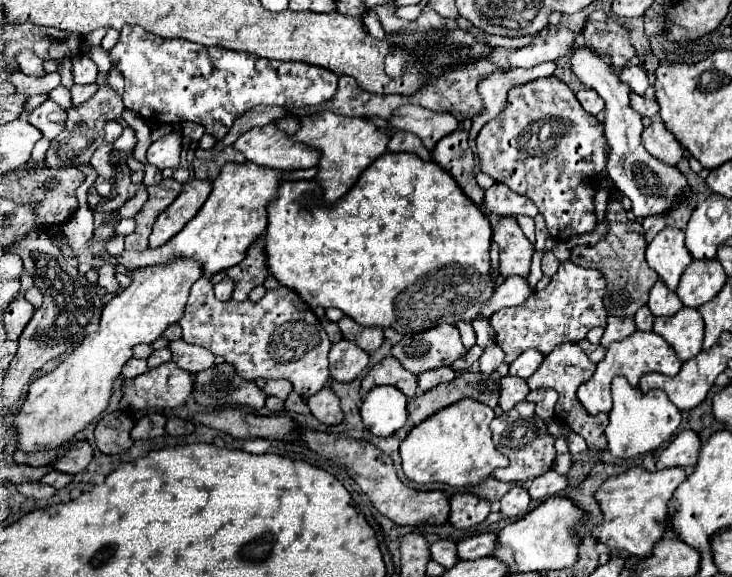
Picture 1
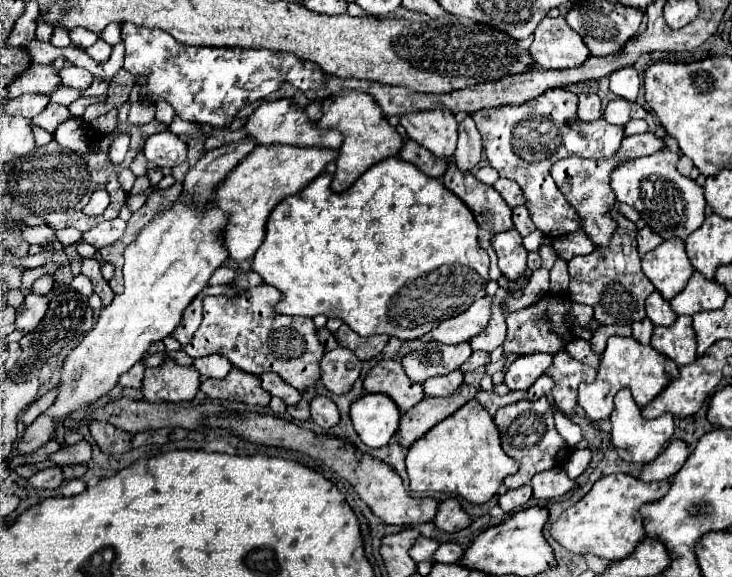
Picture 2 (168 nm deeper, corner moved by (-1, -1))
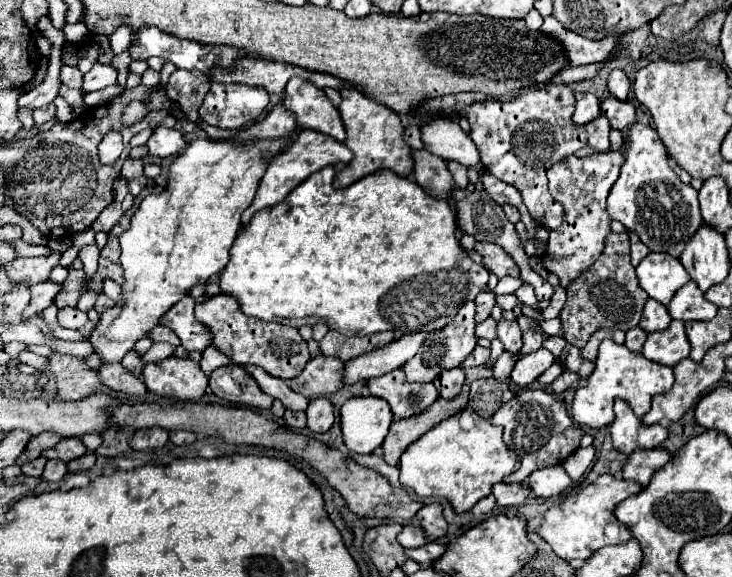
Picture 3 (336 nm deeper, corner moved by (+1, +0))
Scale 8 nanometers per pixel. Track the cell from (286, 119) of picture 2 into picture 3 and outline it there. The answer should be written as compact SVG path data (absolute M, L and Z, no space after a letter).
M292 77L288 81L284 105L286 109L294 111L296 123L302 125L302 129L314 129L338 141L346 141L344 123L340 119L338 109L330 103L326 93L316 85L300 77Z

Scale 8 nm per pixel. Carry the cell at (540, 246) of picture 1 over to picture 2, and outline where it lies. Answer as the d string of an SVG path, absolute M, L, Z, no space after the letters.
M516 206L512 210L512 222L514 222L514 228L522 234L522 236L528 236L530 232L536 230L530 214L528 214L528 208L526 206Z

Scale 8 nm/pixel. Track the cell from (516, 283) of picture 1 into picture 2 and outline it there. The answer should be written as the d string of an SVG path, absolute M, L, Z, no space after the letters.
M484 296L478 302L474 302L474 306L470 306L470 310L466 310L460 316L448 318L446 322L442 322L436 330L432 330L430 334L426 334L420 340L412 340L408 344L404 344L400 348L400 356L404 356L408 350L418 348L422 342L426 340L438 340L444 344L460 344L460 342L470 342L472 336L480 334L480 330L484 330L488 326L488 320L492 316L492 306L494 306L494 296Z

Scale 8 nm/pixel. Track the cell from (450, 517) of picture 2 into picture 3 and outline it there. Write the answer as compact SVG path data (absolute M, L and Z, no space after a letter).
M432 503L432 505L424 505L418 513L416 519L420 523L420 527L424 529L424 535L428 541L436 541L440 537L446 535L448 531L448 523L442 515L442 505L440 503Z

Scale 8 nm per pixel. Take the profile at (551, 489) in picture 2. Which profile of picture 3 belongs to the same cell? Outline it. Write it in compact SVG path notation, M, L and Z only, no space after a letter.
M562 465L556 467L546 467L546 469L538 469L528 477L530 489L536 497L556 497L560 495L568 485L570 485L570 477L568 473L562 469Z

